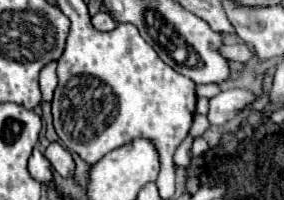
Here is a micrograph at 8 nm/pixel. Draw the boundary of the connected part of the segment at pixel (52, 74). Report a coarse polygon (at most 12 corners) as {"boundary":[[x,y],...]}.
{"boundary":[[57,61],[41,72],[43,102],[53,100],[57,88]]}

